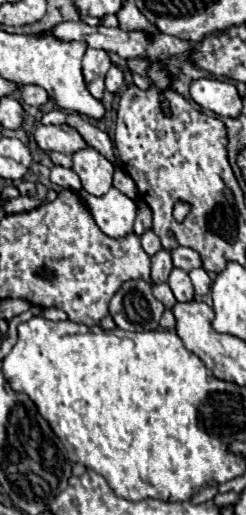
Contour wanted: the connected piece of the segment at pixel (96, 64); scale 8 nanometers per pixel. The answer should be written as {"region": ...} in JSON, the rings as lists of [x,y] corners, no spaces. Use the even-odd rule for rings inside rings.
{"region":[[[88,48],[82,60],[82,68],[88,68],[88,90],[94,98],[102,98],[104,94],[104,76],[110,70],[112,62],[104,50]]]}

